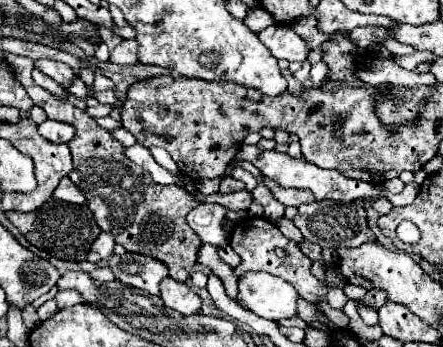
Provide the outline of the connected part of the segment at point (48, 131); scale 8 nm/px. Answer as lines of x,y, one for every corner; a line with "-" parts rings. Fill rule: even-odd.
47,119
45,123
39,125
39,133
53,141
53,143
69,143
75,135
75,129
71,125
65,125
65,123
59,123
59,121
51,121

